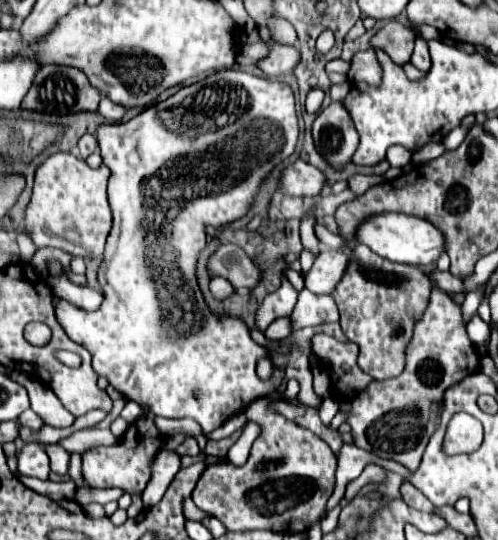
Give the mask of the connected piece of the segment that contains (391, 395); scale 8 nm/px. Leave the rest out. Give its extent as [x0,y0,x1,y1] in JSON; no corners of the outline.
[348,287,480,469]

